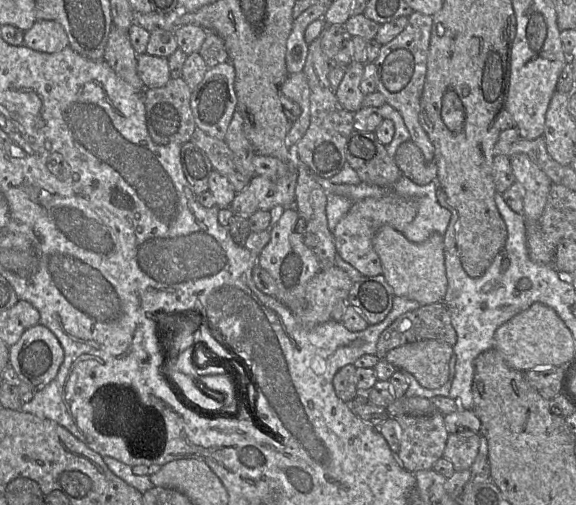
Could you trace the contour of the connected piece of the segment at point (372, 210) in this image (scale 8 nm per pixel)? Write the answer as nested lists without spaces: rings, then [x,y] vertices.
[[[395,191],[380,198],[369,197],[353,202],[348,213],[332,231],[337,254],[363,276],[382,275],[382,263],[372,244],[375,233],[385,225],[402,233],[416,216],[418,206],[417,199],[400,196]]]

